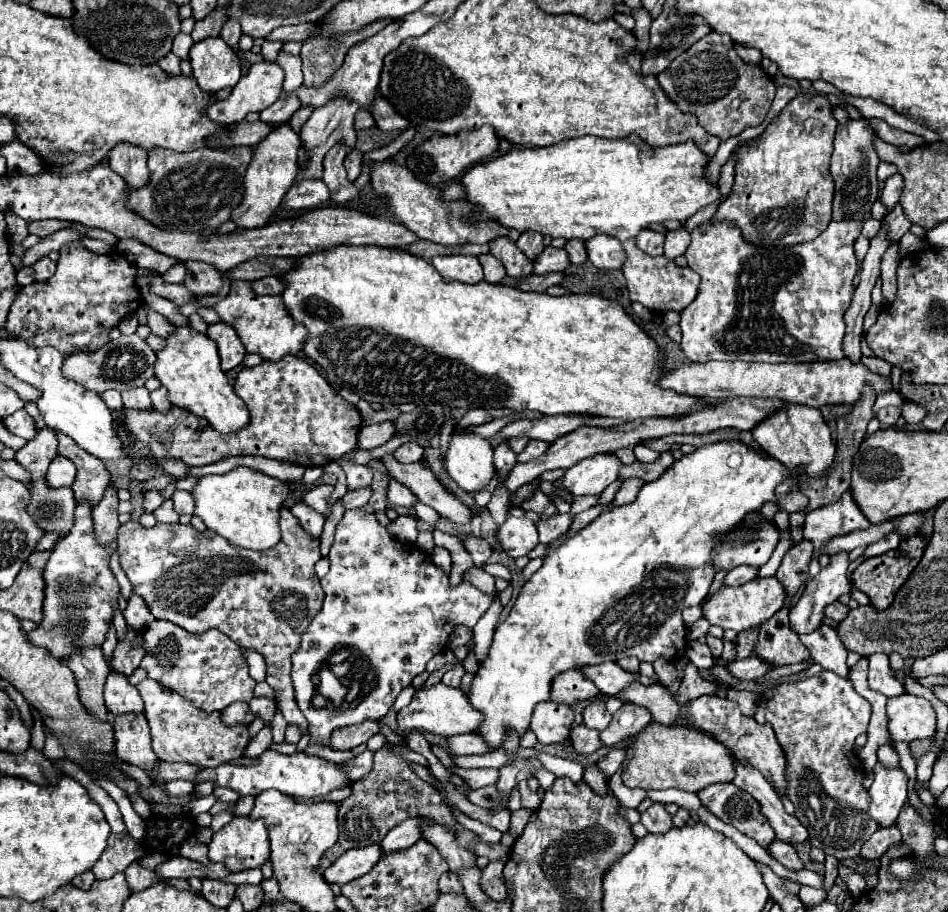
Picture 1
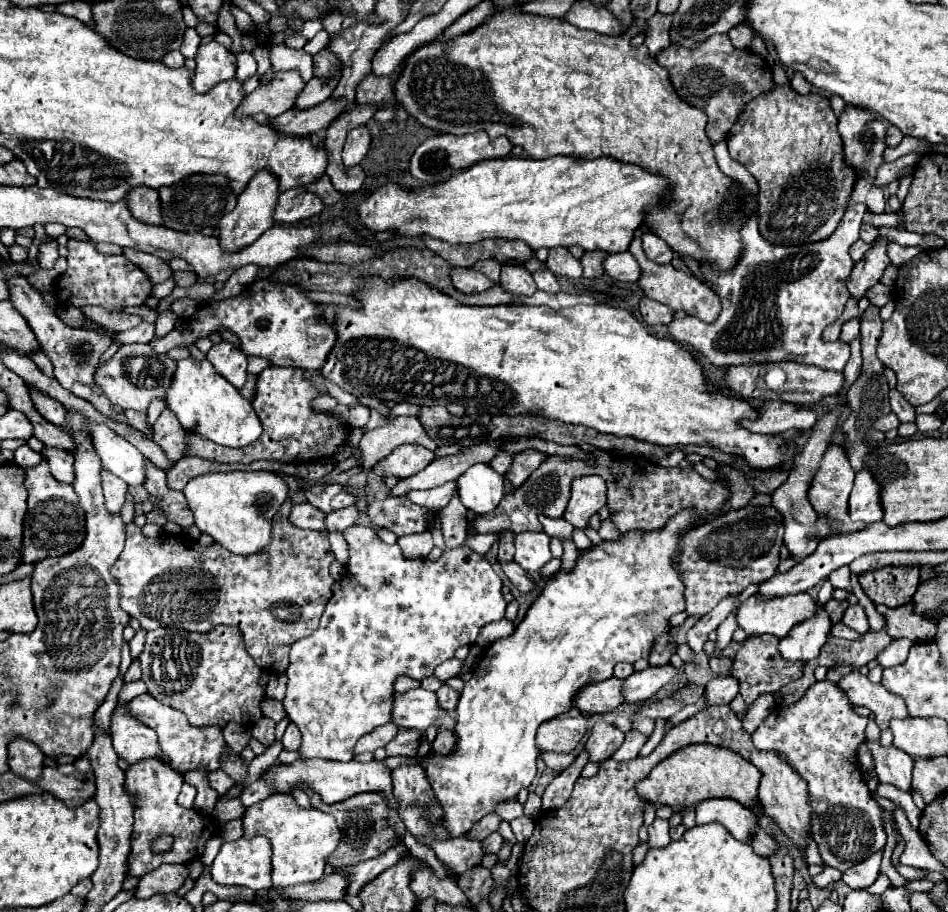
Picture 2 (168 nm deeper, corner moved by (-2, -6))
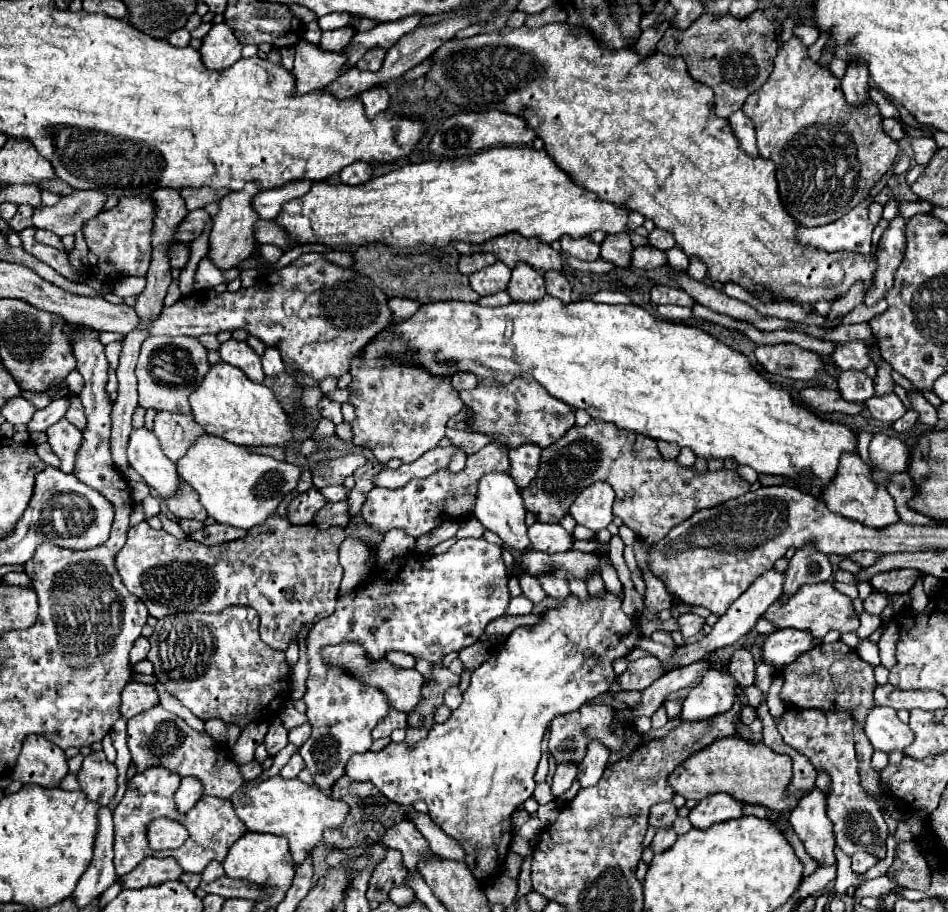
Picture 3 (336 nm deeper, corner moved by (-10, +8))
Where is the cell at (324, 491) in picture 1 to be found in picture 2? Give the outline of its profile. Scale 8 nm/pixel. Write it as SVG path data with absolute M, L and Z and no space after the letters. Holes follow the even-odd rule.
M315 484L315 486L309 486L305 496L307 496L307 502L313 504L315 508L323 510L325 514L329 514L333 508L331 508L331 498L341 490L339 484Z

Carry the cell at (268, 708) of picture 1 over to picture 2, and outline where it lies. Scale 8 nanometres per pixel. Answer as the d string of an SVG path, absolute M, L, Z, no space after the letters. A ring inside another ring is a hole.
M259 718L251 730L253 738L257 738L263 746L271 746L275 742L275 722L271 718Z

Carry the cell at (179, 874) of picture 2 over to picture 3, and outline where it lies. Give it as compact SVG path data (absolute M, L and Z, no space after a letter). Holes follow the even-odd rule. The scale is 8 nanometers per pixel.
M147 856L135 870L131 870L125 876L119 876L117 882L121 884L121 888L139 890L145 886L163 884L167 880L177 880L181 874L183 870L179 870L179 864L173 858Z

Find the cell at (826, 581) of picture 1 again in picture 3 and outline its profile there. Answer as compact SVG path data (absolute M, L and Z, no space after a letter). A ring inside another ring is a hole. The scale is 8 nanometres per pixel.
M777 630L771 636L765 638L763 650L761 650L761 662L773 666L775 670L783 670L793 660L799 658L799 654L811 650L813 638L807 634L807 630Z

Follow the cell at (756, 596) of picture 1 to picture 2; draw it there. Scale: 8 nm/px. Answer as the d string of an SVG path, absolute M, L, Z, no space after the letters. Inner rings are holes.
M787 594L787 596L775 596L775 598L763 598L763 596L749 596L735 614L737 626L747 632L747 636L757 634L773 634L783 638L799 620L805 620L807 616L815 614L815 600L809 594Z

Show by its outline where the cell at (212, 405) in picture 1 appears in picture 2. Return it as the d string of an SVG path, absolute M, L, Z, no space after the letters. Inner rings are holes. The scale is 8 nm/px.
M193 356L177 362L171 386L167 390L167 408L175 412L181 426L203 434L203 438L213 440L221 446L243 448L255 442L261 434L261 422L239 390L229 384L219 372L215 372L209 360L197 360Z

